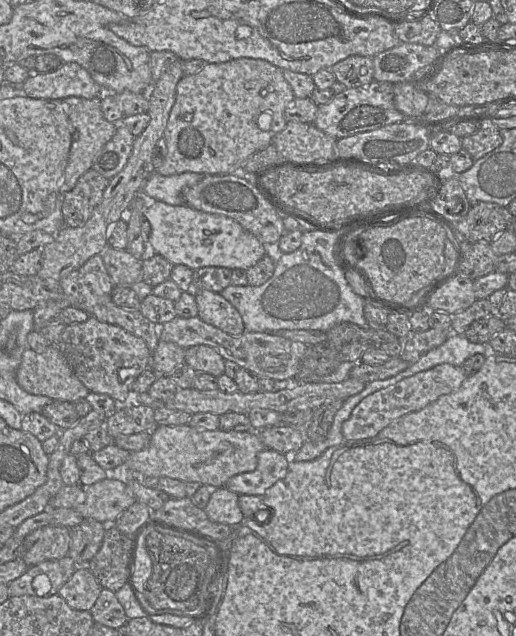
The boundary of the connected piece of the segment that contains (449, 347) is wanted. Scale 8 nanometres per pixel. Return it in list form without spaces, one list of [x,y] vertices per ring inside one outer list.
[[[452,333],[443,344],[430,350],[416,363],[398,373],[397,382],[443,363],[462,366],[469,357],[475,354],[485,354],[486,359],[488,352],[490,352],[488,344],[476,344],[469,341],[464,334]]]

